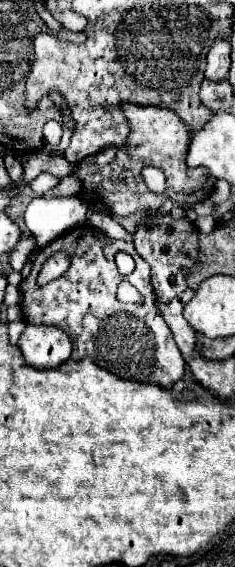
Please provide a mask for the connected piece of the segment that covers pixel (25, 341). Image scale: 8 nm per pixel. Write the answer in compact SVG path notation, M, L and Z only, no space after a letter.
M28 325L18 341L26 365L38 367L58 367L70 359L72 341L64 331L56 327L32 327Z

